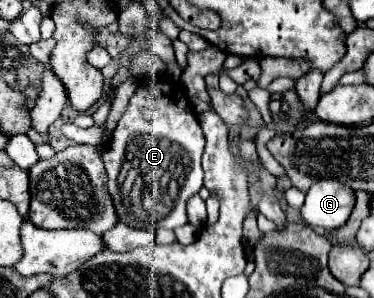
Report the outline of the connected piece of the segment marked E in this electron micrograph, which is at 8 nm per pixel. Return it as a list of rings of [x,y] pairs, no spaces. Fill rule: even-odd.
[[[166,78],[157,81],[137,84],[103,154],[109,176],[107,188],[119,222],[141,230],[155,230],[157,226],[173,230],[187,224],[185,204],[203,186],[201,154],[205,136],[197,114],[183,90]],[[139,176],[143,184],[139,184]]]

